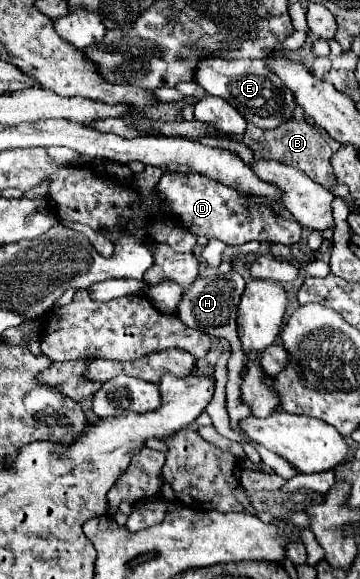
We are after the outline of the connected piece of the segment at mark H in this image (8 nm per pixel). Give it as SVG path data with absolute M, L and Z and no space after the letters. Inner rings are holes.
M209 269L209 273L203 273L199 275L185 291L183 291L183 297L181 297L181 303L177 305L177 317L187 325L187 327L193 327L193 329L199 329L199 331L205 331L207 335L211 337L219 337L219 339L227 339L231 343L231 353L235 357L235 363L227 363L227 369L229 369L229 381L227 381L227 411L229 411L229 417L231 417L231 427L238 433L245 435L241 429L239 429L239 421L249 417L251 415L251 409L247 409L247 403L241 399L239 395L239 383L241 383L241 369L245 367L243 365L243 351L241 351L241 343L239 343L239 337L237 337L237 305L239 305L239 299L243 295L243 289L245 289L245 279L243 275L239 275L237 271L229 271L227 275L221 275L217 269Z

